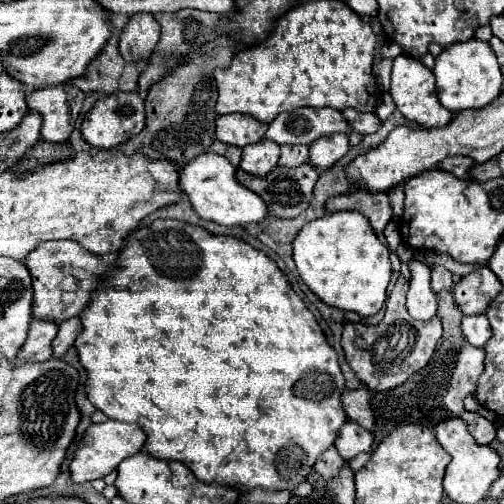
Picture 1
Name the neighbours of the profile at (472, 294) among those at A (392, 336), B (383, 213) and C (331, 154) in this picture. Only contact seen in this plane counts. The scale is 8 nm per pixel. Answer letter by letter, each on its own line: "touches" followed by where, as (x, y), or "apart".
A: apart
B: apart
C: apart

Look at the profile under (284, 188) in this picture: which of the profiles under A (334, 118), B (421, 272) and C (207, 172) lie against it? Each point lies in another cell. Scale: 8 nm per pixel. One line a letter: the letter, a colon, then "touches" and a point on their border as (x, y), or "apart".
A: apart
B: apart
C: touches (252, 191)

